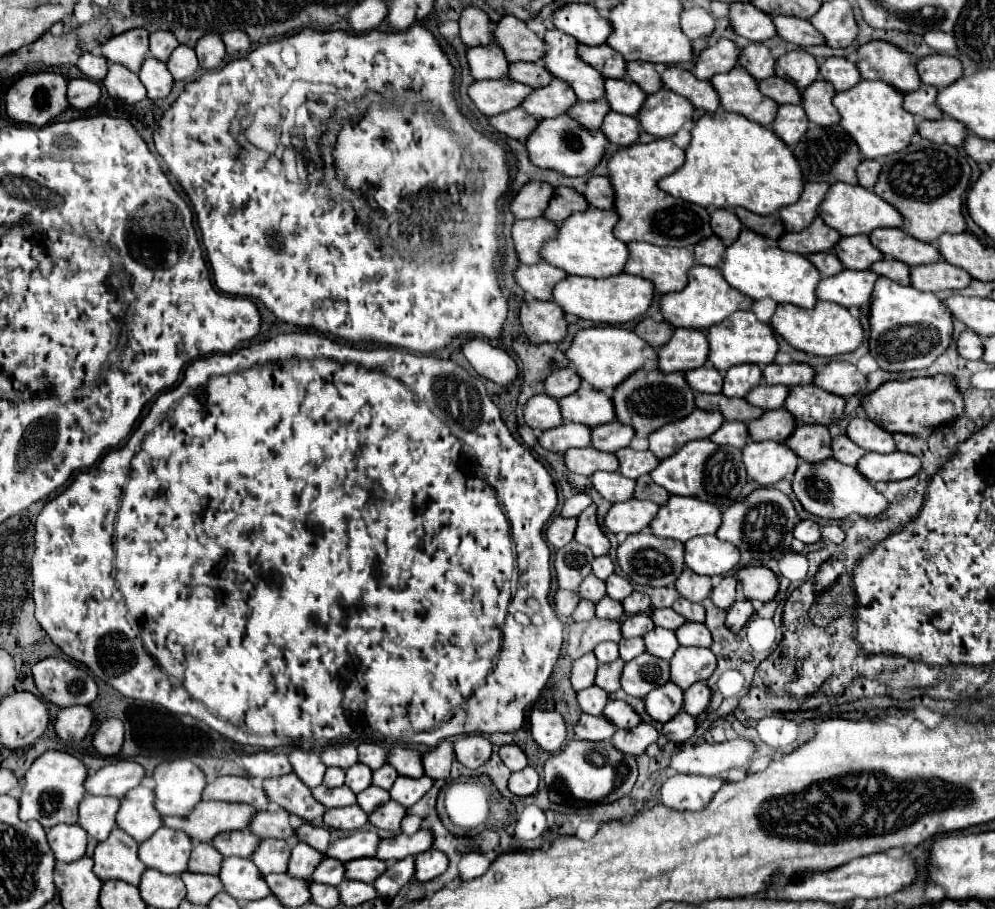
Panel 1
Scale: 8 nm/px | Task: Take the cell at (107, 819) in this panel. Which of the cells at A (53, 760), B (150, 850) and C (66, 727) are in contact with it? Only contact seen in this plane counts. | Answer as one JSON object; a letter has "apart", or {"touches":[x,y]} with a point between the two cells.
{"A":{"touches":[78,807]},"B":"apart","C":"apart"}

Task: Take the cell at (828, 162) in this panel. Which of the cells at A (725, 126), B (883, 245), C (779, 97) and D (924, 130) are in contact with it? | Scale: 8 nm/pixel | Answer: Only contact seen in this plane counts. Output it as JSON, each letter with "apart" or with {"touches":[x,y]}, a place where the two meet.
{"A":{"touches":[797,163]},"B":"apart","C":"apart","D":"apart"}

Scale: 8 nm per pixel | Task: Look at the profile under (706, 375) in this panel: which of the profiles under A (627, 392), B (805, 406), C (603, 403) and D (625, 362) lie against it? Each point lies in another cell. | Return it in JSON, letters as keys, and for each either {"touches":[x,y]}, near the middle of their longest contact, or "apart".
{"A":{"touches":[688,384]},"B":"apart","C":"apart","D":"apart"}

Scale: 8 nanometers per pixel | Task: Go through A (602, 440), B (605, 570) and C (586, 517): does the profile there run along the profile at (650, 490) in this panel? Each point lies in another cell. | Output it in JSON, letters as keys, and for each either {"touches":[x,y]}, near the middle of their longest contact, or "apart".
{"A":"apart","B":"apart","C":"apart"}

